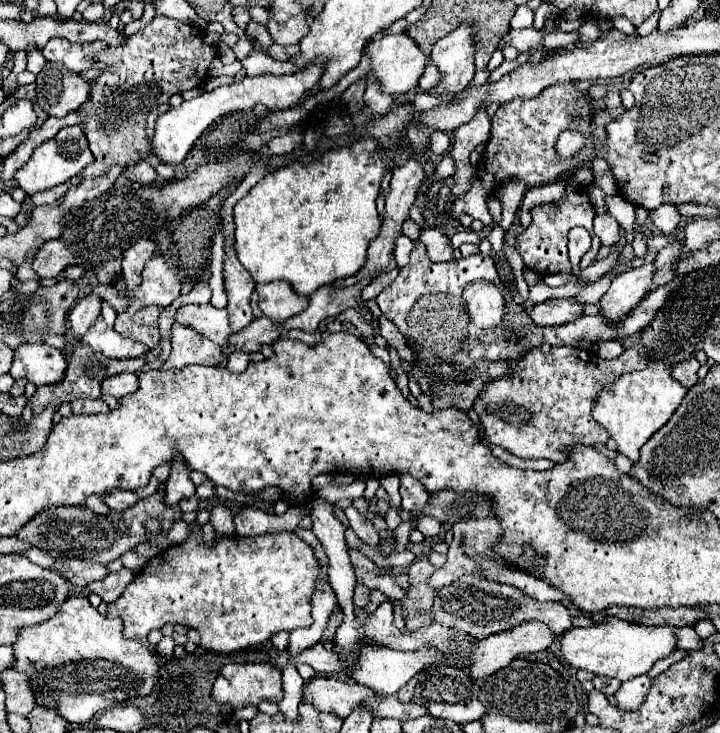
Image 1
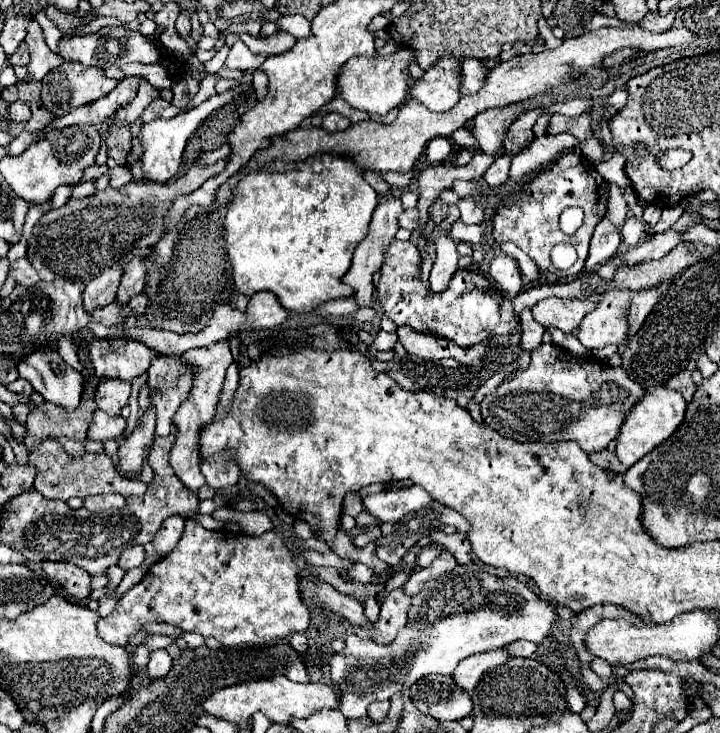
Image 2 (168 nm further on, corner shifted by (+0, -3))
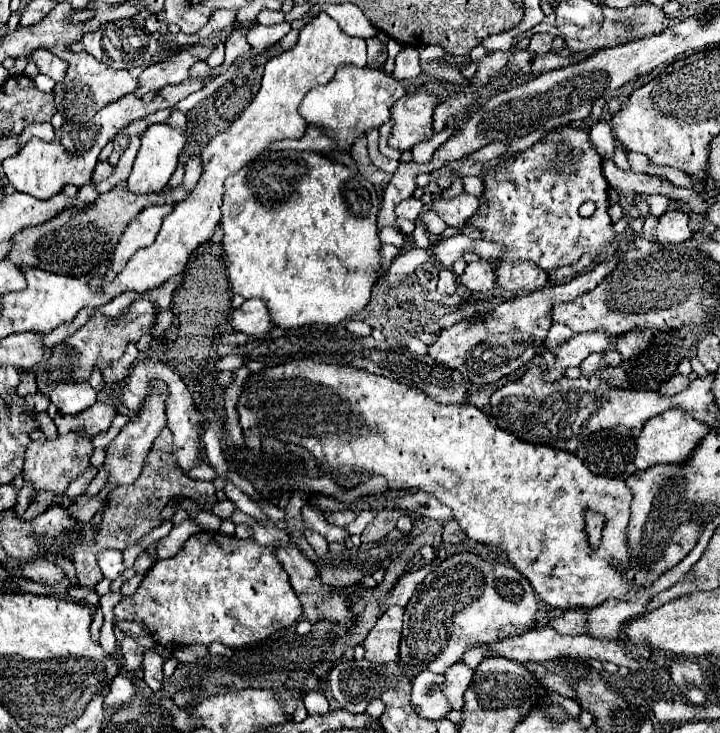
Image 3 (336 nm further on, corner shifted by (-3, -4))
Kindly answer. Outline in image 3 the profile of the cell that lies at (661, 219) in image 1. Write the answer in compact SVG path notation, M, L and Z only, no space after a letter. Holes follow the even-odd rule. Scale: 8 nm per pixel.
M669 210L659 218L657 224L657 240L669 242L669 244L681 244L683 240L691 238L691 230L687 226L689 214L681 210Z

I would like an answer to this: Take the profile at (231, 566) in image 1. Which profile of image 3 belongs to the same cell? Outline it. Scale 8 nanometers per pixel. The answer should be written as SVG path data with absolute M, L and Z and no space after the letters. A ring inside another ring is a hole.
M221 532L193 534L177 556L157 560L137 592L115 606L115 622L145 622L155 642L165 648L195 642L209 646L215 640L241 648L295 624L301 614L301 602L275 558L275 548Z

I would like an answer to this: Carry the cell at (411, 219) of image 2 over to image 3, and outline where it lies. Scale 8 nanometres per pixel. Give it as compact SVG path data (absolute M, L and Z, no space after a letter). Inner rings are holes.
M409 198L409 200L401 202L401 204L395 208L395 214L401 216L401 218L405 218L405 220L415 222L415 220L419 218L419 214L421 214L421 208L423 208L421 200L417 200L417 198Z

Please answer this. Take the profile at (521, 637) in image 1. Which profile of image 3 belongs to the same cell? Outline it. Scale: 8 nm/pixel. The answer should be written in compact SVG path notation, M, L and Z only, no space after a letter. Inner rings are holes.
M457 662L445 672L443 694L449 698L453 710L463 708L463 694L469 688L473 676L475 676L475 670L471 666L467 666L465 662Z

